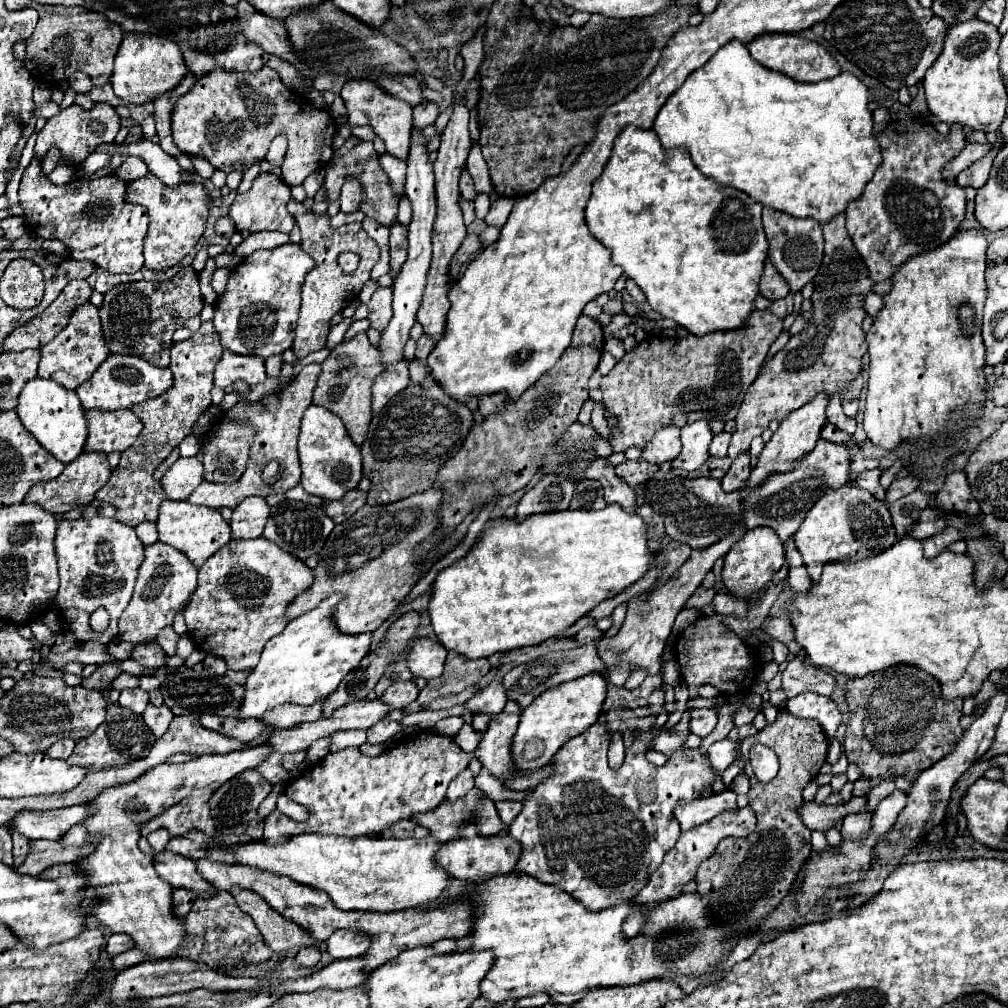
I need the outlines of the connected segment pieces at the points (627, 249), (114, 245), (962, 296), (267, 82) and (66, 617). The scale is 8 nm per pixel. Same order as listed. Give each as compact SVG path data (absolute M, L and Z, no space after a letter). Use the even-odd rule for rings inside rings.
M627 125L617 135L617 145L613 145L613 153L611 153L607 165L603 167L603 173L593 183L593 193L591 193L591 199L585 209L585 221L587 221L591 235L597 237L599 243L603 243L605 247L611 249L611 257L613 257L615 265L623 267L623 273L629 279L637 281L637 285L647 295L647 301L653 311L661 313L665 319L675 321L677 325L685 327L693 335L705 335L711 331L727 331L727 329L741 327L753 309L753 299L759 293L757 283L763 273L763 263L767 257L767 239L765 239L765 231L761 225L761 207L763 205L757 201L751 201L751 197L747 197L747 193L743 193L743 191L739 193L739 189L731 189L727 185L721 187L719 183L711 181L709 177L703 177L703 173L699 173L699 169L693 165L693 161L685 149L671 149L665 153L661 149L659 135L653 129L639 129L635 125Z
M37 157L31 159L31 165L25 169L21 177L21 187L19 187L19 201L25 211L25 219L29 223L29 231L37 237L43 239L59 239L63 241L75 261L91 261L97 267L103 267L105 271L111 273L135 273L143 267L143 237L147 233L149 217L147 209L143 205L131 205L127 203L125 197L125 181L107 175L89 181L85 187L77 191L69 191L69 185L55 185L49 181L49 177L41 171L41 161Z
M959 229L947 245L939 245L939 249L933 249L931 253L919 253L911 257L911 261L905 261L895 269L891 275L891 291L883 295L883 309L873 319L871 329L865 333L867 339L867 353L871 357L869 363L869 381L867 381L867 399L865 399L865 415L863 415L863 427L867 437L881 445L883 449L895 449L905 439L917 439L917 437L935 437L939 433L947 433L953 429L953 421L959 421L959 429L965 427L967 415L981 415L981 407L985 403L985 375L979 373L985 365L985 347L981 339L981 319L983 319L983 303L985 303L985 251L987 251L987 239L977 229Z
M265 65L253 73L217 67L199 77L193 89L175 103L171 129L173 141L183 153L201 155L209 159L215 169L225 173L245 173L265 157L269 143L277 135L285 135L289 139L289 149L285 153L281 177L287 185L301 185L309 173L321 169L333 157L331 141L335 123L331 115L291 93L281 77Z
M103 515L93 519L79 517L73 521L61 519L57 525L55 551L61 577L61 587L55 601L61 605L61 619L81 641L97 641L103 645L111 643L111 639L117 635L117 619L133 595L137 569L143 561L143 543L135 535L135 529ZM99 607L105 607L111 615L111 623L103 633L89 627L89 617Z

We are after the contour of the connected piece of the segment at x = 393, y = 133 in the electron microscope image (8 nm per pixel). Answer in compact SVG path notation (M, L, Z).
M349 79L341 93L339 93L345 101L347 107L348 122L345 126L341 126L334 137L333 147L339 148L350 138L350 130L355 126L371 125L375 135L381 137L385 141L387 153L405 159L409 153L409 145L411 145L411 133L413 133L413 115L411 115L411 105L407 105L405 101L391 97L391 93L383 91L377 83L369 81L369 79Z

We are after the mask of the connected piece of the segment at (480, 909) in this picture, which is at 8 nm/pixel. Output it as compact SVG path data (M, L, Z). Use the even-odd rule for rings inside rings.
M507 873L489 877L483 881L459 881L449 879L447 889L437 897L421 905L419 909L427 911L433 907L443 907L455 901L469 901L473 907L471 919L471 947L475 951L493 951L495 965L487 971L487 977L479 983L481 995L491 1003L501 1003L507 999L521 999L535 993L551 995L551 1001L571 1005L579 1001L587 991L611 985L637 985L649 979L671 979L677 971L685 975L705 975L709 967L721 961L729 949L735 947L735 941L745 933L735 933L729 929L721 929L711 925L709 919L709 905L705 899L697 897L697 893L679 895L673 901L663 903L653 913L649 913L647 923L643 925L641 933L635 939L629 939L621 931L623 919L629 915L633 901L619 901L617 905L603 909L599 913L587 911L583 905L573 901L565 891L557 889L555 885L545 885L535 881L523 873Z

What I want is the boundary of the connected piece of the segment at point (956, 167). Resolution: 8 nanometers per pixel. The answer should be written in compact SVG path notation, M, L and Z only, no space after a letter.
M967 143L959 155L955 155L951 161L947 161L947 167L943 167L943 175L947 177L947 181L955 181L963 169L967 169L971 163L979 161L989 149L991 149L989 143Z

